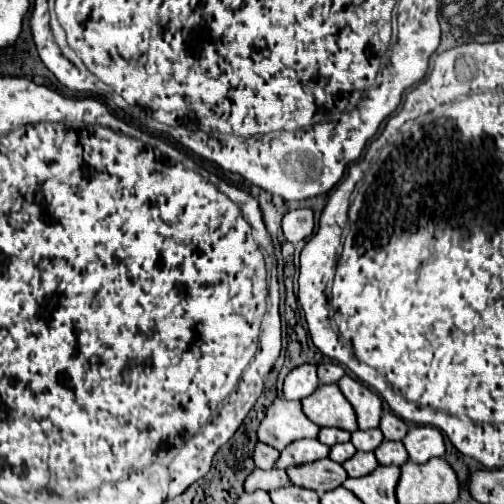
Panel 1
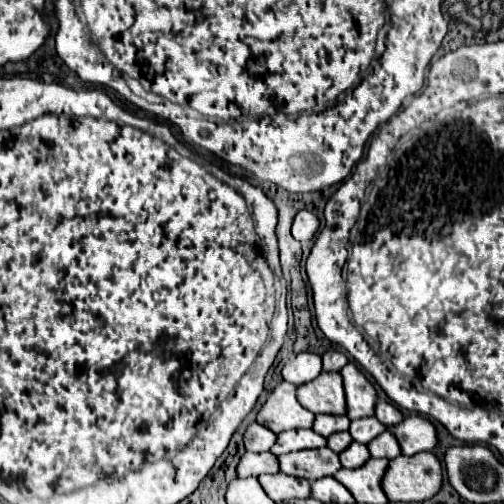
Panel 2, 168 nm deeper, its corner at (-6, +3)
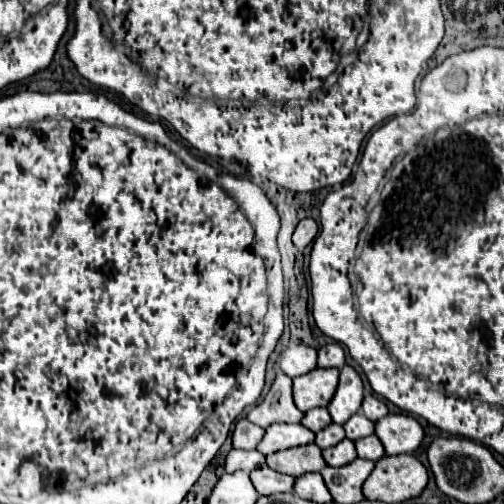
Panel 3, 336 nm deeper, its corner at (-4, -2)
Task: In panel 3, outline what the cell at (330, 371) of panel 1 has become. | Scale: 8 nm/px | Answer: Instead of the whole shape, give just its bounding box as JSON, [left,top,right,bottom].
[318,344,344,368]

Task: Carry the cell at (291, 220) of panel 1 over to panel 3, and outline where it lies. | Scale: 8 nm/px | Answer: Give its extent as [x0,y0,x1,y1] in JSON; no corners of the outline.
[294,218,318,250]

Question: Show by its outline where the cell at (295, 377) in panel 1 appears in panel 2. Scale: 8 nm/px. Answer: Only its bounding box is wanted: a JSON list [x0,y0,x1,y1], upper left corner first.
[282,353,322,387]

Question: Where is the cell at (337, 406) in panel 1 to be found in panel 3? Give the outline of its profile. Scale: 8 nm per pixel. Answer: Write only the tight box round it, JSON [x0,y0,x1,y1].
[292,368,338,412]

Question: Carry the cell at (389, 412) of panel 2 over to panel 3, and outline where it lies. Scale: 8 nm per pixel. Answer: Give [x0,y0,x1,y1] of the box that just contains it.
[362,396,388,422]

